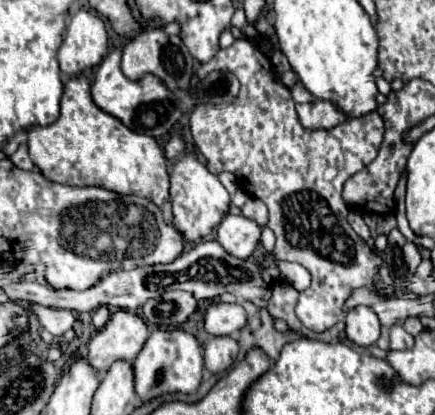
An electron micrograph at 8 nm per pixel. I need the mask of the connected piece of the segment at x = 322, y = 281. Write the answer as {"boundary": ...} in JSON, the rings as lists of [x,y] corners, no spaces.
{"boundary":[[[238,38],[230,48],[220,50],[208,64],[202,64],[198,68],[198,78],[202,80],[202,76],[208,76],[208,72],[214,70],[234,72],[234,76],[238,76],[240,80],[240,94],[234,104],[226,108],[198,104],[198,108],[190,116],[194,144],[206,158],[206,166],[212,174],[218,176],[220,172],[232,172],[238,180],[238,186],[246,194],[260,198],[268,206],[268,228],[276,236],[276,248],[272,254],[278,260],[302,264],[312,276],[310,286],[298,296],[296,316],[308,330],[324,332],[342,320],[342,304],[352,290],[362,286],[372,288],[372,278],[378,274],[378,268],[382,264],[378,252],[350,228],[346,220],[348,206],[342,200],[342,184],[376,158],[384,136],[384,122],[378,112],[370,112],[360,118],[348,118],[346,122],[330,130],[304,128],[298,120],[290,90],[284,84],[278,84],[270,58],[254,40]]]}

